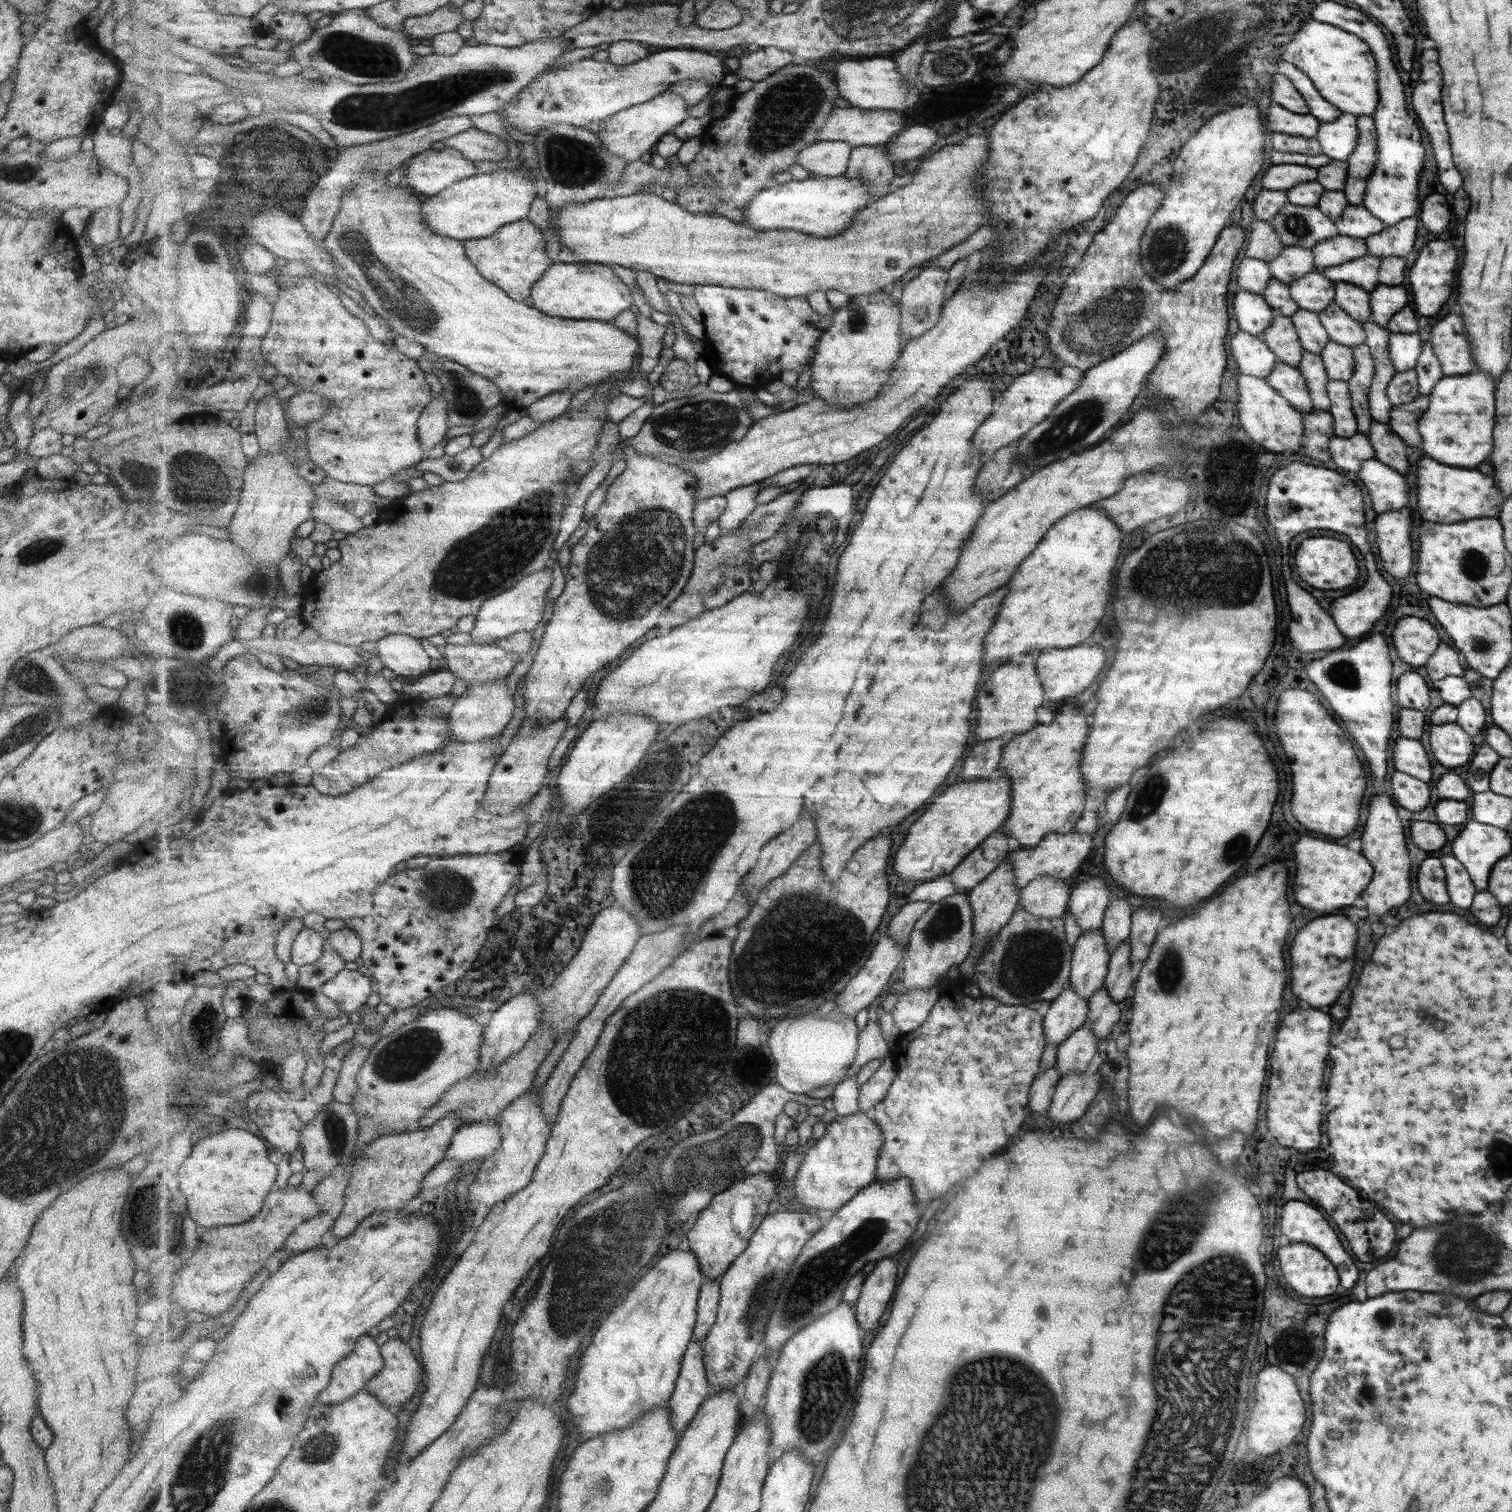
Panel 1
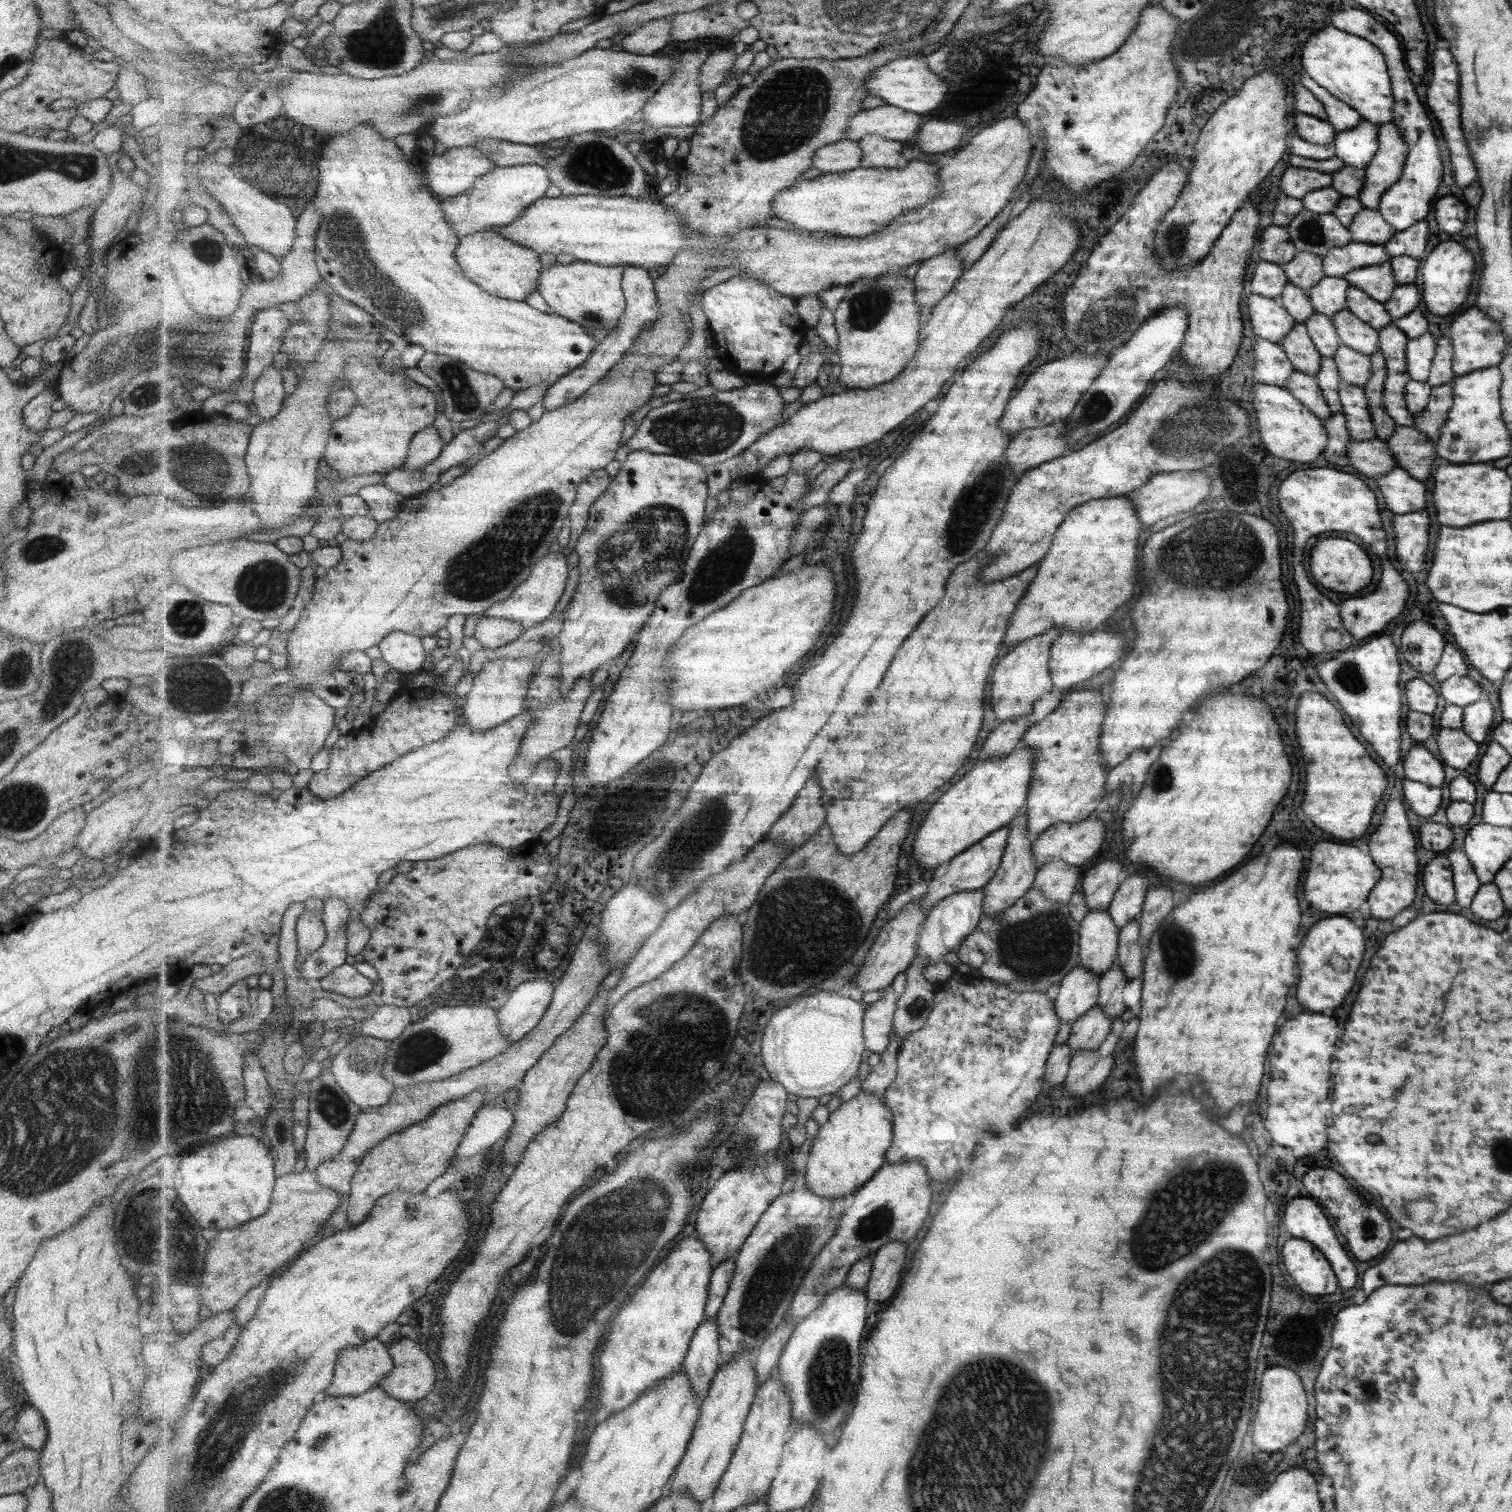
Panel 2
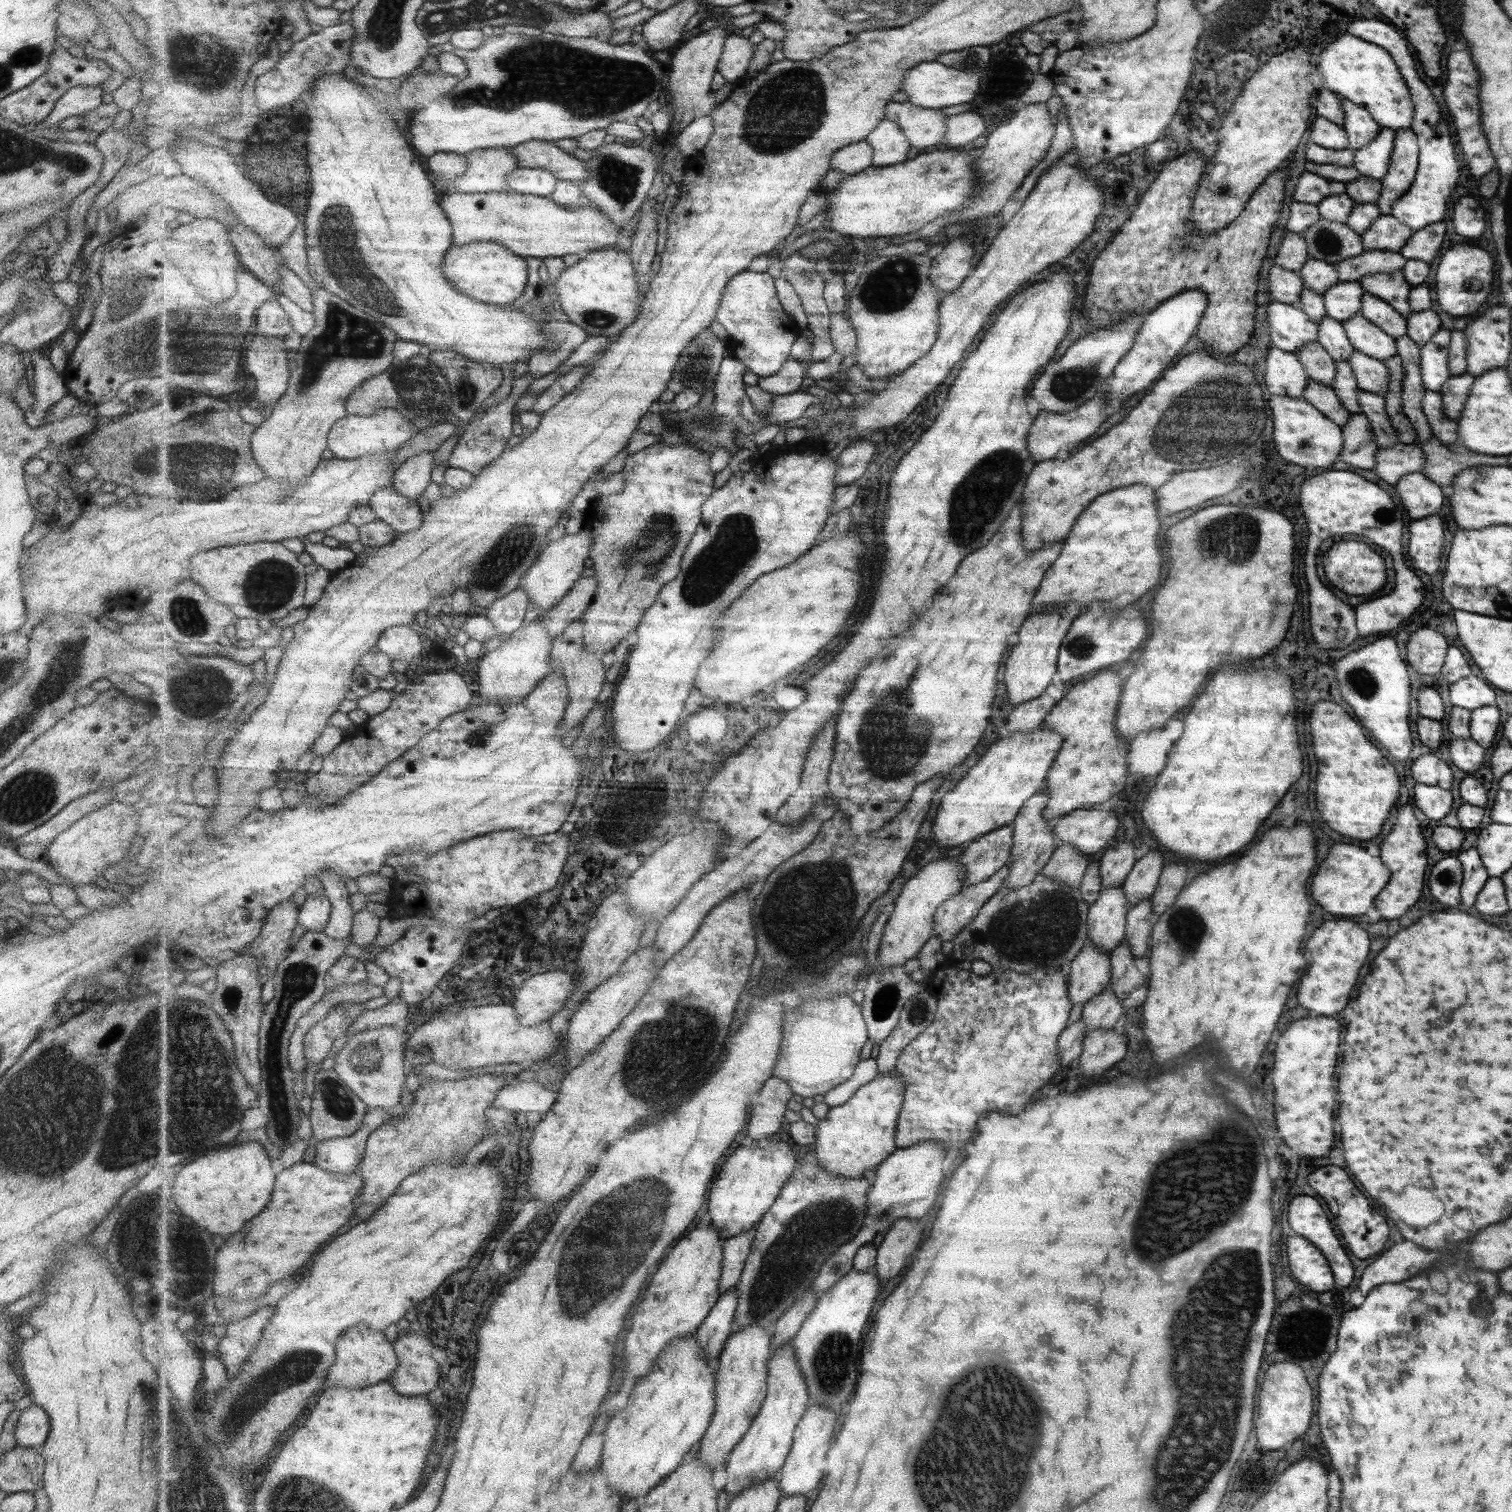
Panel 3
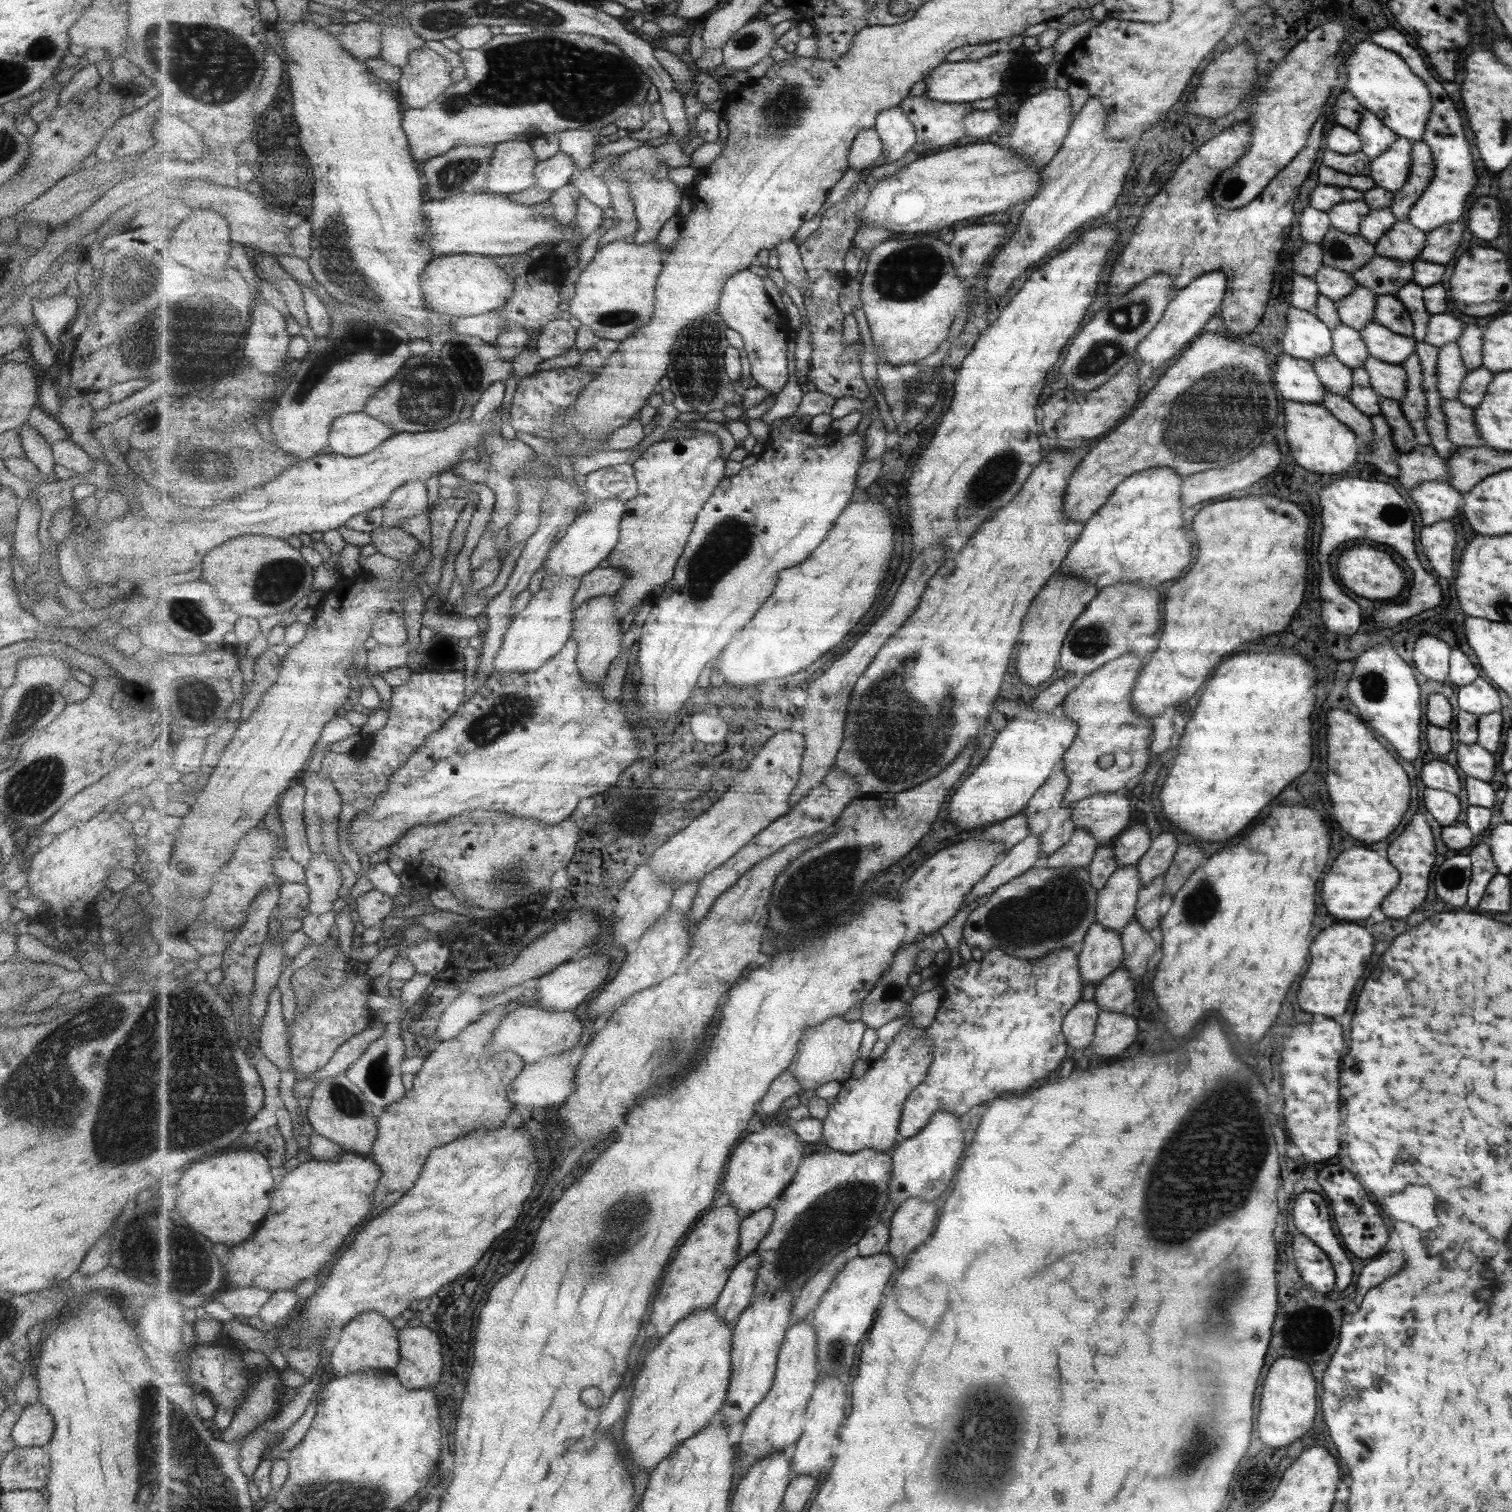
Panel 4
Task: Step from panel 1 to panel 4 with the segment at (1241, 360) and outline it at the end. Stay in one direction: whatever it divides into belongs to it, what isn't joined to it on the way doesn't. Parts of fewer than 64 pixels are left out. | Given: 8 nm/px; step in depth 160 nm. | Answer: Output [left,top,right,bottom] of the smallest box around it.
[1274,353,1327,404]

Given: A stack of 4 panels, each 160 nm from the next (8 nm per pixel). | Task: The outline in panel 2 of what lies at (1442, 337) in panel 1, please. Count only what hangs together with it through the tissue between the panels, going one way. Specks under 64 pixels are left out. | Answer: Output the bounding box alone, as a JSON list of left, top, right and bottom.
[1449,307,1506,377]

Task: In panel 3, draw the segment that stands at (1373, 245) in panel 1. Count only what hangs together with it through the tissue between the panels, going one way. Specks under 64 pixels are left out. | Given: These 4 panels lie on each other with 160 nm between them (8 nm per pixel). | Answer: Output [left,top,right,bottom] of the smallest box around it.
[1399,221,1445,264]

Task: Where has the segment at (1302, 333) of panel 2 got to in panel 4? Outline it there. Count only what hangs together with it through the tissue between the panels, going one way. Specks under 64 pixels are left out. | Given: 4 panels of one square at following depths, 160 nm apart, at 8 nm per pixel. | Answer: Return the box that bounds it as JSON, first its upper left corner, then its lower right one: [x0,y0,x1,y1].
[1312,353,1354,399]

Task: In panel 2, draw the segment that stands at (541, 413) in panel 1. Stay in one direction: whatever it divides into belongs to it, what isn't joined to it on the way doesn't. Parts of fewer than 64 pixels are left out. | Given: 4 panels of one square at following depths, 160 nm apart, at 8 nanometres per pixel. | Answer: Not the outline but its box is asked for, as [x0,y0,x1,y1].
[543,265,660,412]

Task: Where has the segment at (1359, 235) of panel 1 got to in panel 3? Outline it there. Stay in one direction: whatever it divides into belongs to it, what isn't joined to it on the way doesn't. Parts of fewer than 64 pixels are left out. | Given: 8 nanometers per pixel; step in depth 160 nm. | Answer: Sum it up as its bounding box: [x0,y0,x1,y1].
[1360,214,1414,253]

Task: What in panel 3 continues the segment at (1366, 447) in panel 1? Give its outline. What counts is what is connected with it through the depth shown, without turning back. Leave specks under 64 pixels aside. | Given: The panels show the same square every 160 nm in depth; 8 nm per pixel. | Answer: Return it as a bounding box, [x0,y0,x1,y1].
[1374,443,1424,486]

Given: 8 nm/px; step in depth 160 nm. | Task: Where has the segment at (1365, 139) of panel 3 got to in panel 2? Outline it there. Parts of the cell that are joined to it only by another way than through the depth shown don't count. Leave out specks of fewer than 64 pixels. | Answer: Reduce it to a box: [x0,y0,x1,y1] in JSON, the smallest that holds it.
[1299,72,1363,132]

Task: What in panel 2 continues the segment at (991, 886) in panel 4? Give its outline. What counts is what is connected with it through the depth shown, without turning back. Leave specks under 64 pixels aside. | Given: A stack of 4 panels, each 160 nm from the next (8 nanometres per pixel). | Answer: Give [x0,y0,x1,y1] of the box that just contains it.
[918,889,984,964]

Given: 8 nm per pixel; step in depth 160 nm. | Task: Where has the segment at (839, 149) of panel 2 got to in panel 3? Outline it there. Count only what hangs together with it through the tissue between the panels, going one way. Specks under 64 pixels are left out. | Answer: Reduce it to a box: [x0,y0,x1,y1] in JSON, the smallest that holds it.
[832,140,874,175]

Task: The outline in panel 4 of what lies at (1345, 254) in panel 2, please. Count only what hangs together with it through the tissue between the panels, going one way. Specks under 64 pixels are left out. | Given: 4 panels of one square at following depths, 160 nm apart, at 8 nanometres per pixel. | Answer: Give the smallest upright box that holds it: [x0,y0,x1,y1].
[1351,256,1414,295]

